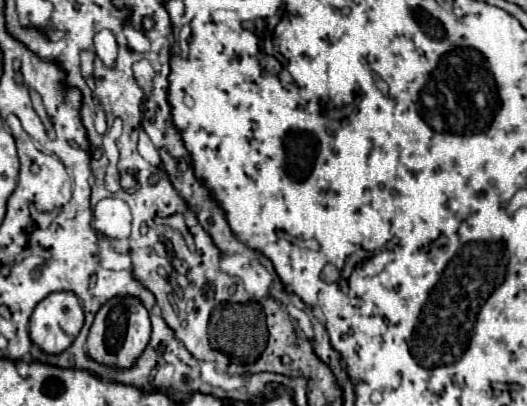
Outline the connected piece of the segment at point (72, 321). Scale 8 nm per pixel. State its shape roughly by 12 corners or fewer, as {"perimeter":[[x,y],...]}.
{"perimeter":[[74,292],[48,294],[30,318],[30,338],[64,352],[84,324]]}

